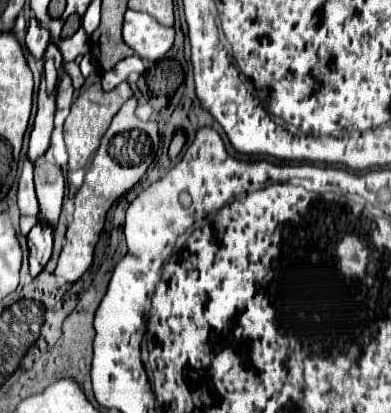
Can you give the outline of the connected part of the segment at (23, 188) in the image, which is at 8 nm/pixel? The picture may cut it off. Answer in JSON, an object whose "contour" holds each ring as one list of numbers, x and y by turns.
{"contour":[[26,156,26,160,24,160,24,166,22,166,22,174,20,174,20,180,18,180,18,206,20,206,20,212,22,212,22,214,26,214,26,216,36,216,36,192,34,192,34,182,32,182,32,162,28,160,28,156]]}

